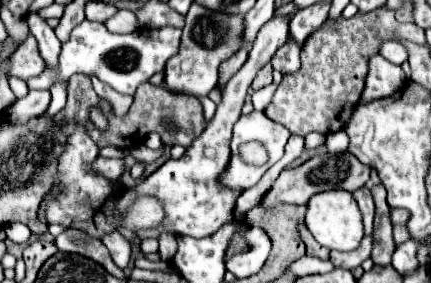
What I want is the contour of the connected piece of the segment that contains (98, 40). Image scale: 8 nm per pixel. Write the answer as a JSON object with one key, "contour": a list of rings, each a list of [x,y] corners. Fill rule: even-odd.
{"contour":[[[84,20],[70,34],[70,40],[62,44],[58,74],[40,74],[28,80],[28,88],[50,88],[54,80],[68,80],[72,74],[98,76],[102,82],[110,84],[114,90],[124,94],[134,94],[136,88],[150,80],[156,72],[162,72],[168,58],[178,54],[180,50],[182,30],[174,26],[164,26],[158,30],[140,28],[132,34],[112,34],[100,22]]]}

